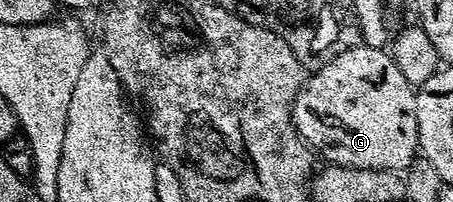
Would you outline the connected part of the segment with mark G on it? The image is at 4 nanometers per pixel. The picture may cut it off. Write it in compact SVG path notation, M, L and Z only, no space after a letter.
M359 46L332 58L317 69L298 91L294 99L294 125L300 138L330 164L353 168L393 168L405 170L419 155L418 123L416 122L415 85L400 74L400 66L381 48Z

